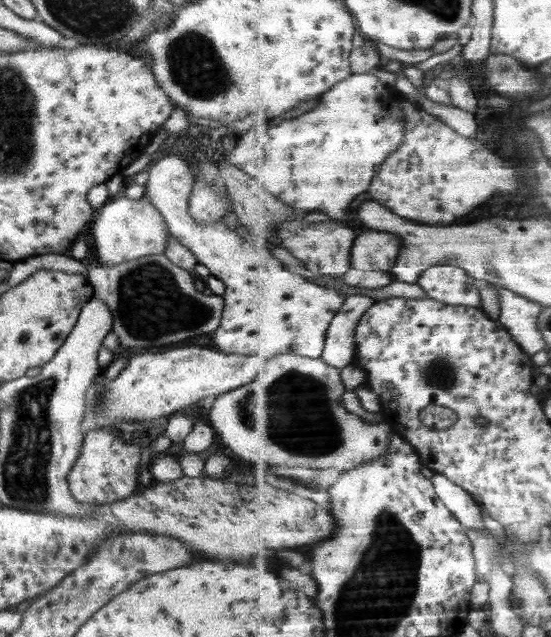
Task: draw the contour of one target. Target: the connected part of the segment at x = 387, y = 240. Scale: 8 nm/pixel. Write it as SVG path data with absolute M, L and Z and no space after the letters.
M367 230L365 235L359 235L356 247L353 249L353 268L364 271L391 272L400 259L400 252L403 251L405 240L399 234L383 232L383 230Z

